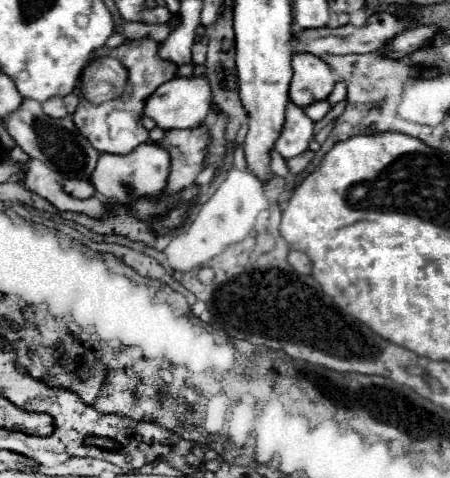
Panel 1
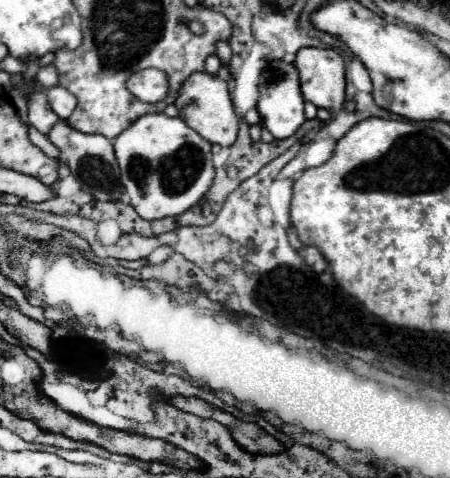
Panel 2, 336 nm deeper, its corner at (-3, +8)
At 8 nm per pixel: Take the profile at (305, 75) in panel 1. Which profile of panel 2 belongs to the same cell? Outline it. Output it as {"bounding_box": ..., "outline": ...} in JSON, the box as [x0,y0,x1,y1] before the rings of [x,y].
{"bounding_box":[296,48,344,112],"outline":[[[302,48],[296,54],[304,100],[316,108],[338,112],[344,104],[344,60],[332,48]]]}

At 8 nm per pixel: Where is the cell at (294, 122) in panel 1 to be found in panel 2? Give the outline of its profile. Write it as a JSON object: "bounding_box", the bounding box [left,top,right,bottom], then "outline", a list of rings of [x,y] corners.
{"bounding_box":[256,60,306,140],"outline":[[[270,60],[262,70],[258,90],[260,90],[260,98],[258,98],[256,110],[260,114],[262,126],[268,128],[268,132],[276,140],[292,136],[306,120],[304,118],[304,98],[302,98],[302,92],[300,92],[300,80],[298,80],[296,66],[288,64],[284,60]]]}

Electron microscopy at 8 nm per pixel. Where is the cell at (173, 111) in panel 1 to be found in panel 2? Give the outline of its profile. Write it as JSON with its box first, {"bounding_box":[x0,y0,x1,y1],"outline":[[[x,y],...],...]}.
{"bounding_box":[176,72,240,146],"outline":[[[206,72],[192,74],[182,86],[176,106],[180,110],[180,118],[208,142],[220,144],[220,146],[232,146],[236,142],[240,118],[234,112],[228,84],[222,82],[218,76],[210,76]]]}

